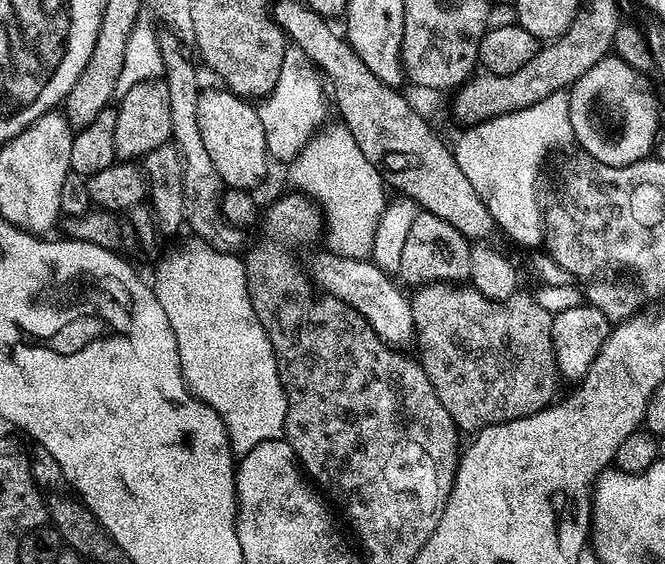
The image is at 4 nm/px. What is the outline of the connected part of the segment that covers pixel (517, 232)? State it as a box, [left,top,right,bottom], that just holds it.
[454,92,572,249]

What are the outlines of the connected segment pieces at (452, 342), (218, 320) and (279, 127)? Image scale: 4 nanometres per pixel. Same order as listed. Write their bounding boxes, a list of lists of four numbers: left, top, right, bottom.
[[410,282,557,434],[150,238,288,458],[258,48,324,162]]

